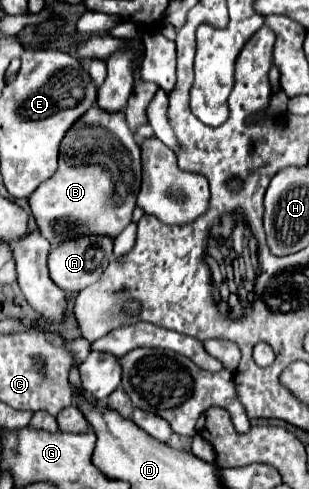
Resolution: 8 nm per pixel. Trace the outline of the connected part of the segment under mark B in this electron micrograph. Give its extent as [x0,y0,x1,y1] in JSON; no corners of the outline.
[28,107,140,245]

